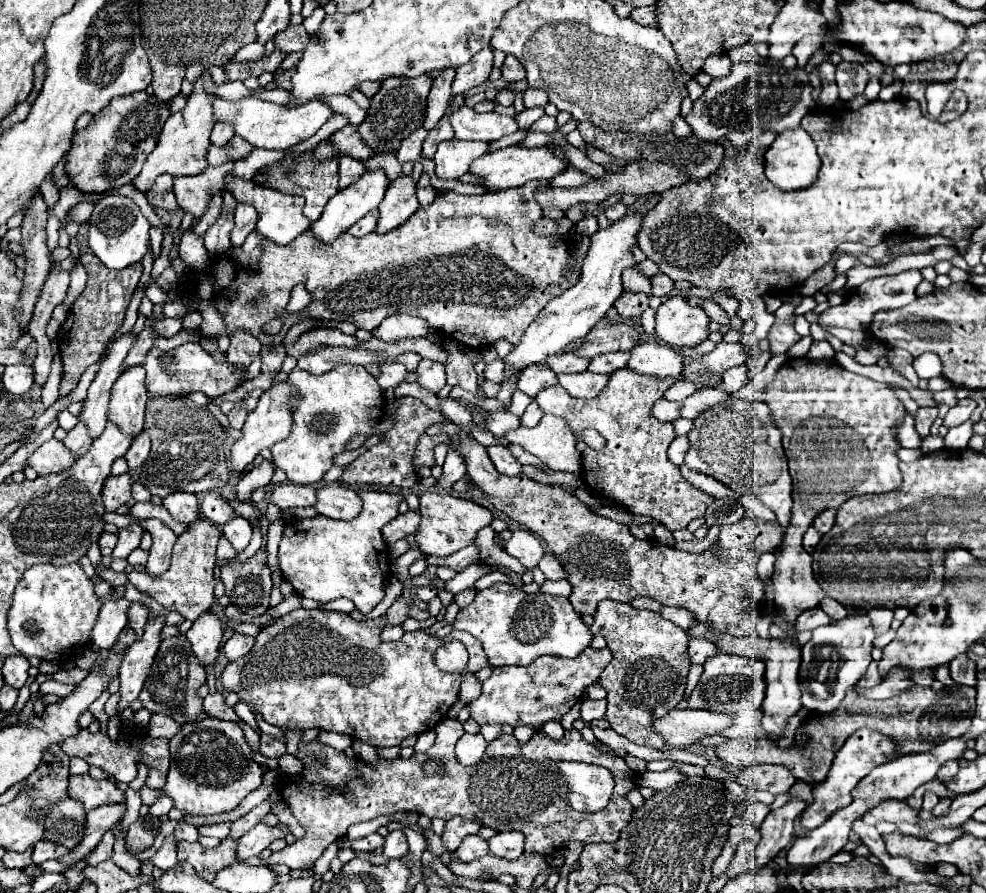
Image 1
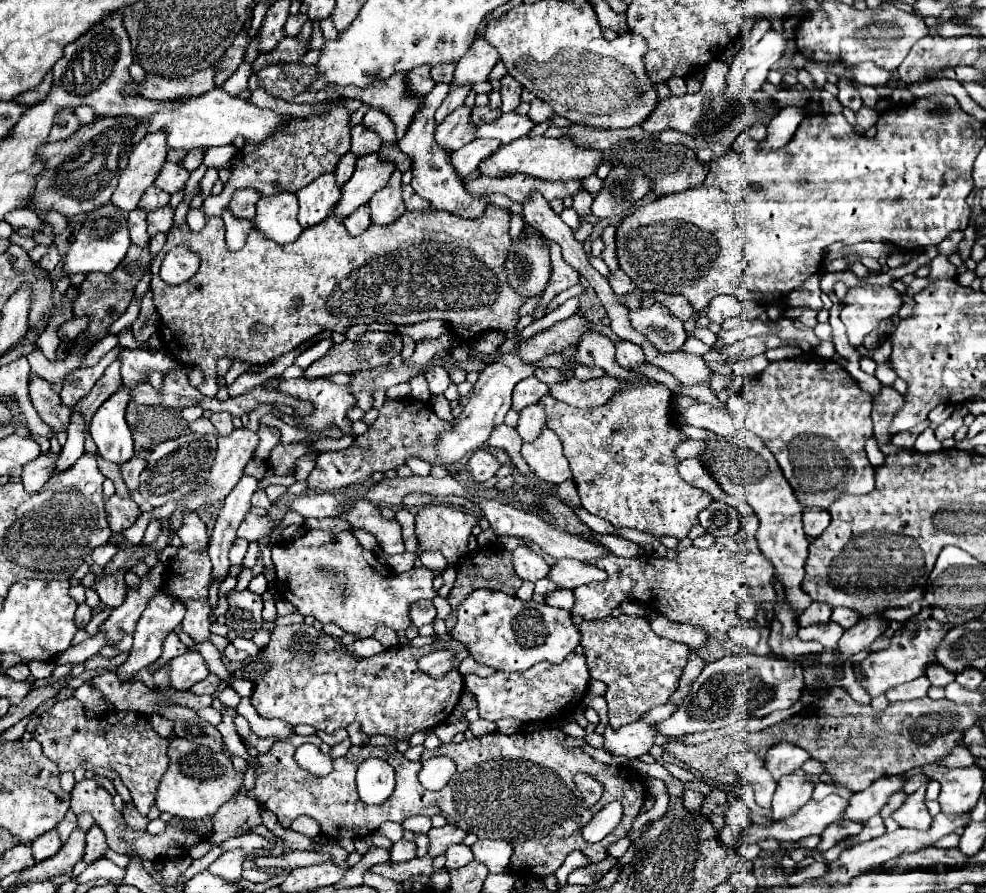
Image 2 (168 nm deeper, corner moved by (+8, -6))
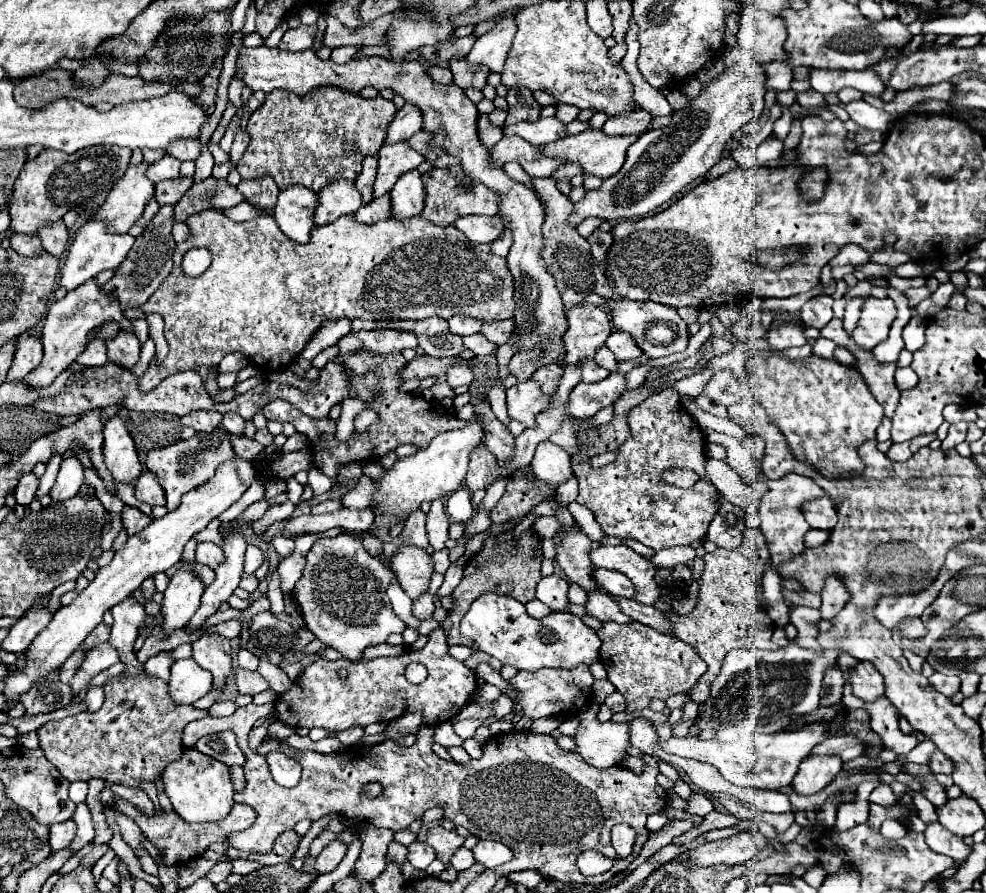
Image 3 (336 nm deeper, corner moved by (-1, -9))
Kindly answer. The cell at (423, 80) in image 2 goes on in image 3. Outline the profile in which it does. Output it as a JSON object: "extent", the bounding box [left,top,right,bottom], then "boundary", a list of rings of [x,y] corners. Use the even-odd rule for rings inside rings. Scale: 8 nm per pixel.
{"extent":[423,61,453,85],"boundary":[[[423,61],[423,67],[427,67],[427,75],[435,81],[435,83],[439,83],[439,85],[449,85],[451,81],[453,81],[453,75],[451,75],[451,71],[449,69],[443,69],[443,67],[439,67],[439,65],[425,65],[425,61]]]}

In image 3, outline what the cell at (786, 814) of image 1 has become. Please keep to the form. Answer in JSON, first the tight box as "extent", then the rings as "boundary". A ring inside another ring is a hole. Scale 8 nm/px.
{"extent":[791,755,841,797],"boundary":[[[809,755],[801,761],[791,787],[795,789],[797,795],[811,797],[811,795],[819,793],[821,789],[825,789],[825,785],[829,785],[837,773],[841,773],[841,759],[839,757]]]}

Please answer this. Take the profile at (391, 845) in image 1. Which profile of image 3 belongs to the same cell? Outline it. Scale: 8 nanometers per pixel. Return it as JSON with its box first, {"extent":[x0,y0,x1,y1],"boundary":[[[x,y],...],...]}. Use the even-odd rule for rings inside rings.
{"extent":[409,843,435,869],"boundary":[[[411,843],[409,845],[409,863],[415,869],[427,869],[429,863],[435,859],[435,851],[427,843]]]}

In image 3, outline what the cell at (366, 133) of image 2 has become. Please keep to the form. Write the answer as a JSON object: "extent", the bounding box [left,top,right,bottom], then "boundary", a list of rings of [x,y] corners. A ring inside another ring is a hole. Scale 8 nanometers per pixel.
{"extent":[385,103,423,145],"boundary":[[[405,103],[403,109],[395,113],[395,119],[389,123],[385,143],[393,145],[393,143],[409,139],[411,135],[415,135],[421,129],[421,123],[423,123],[423,119],[421,119],[419,109]]]}

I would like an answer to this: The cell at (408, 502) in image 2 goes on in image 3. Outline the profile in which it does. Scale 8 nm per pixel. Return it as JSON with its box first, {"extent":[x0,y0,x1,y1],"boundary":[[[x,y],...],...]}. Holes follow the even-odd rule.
{"extent":[393,509,429,549],"boundary":[[[421,509],[413,511],[399,535],[399,539],[395,539],[393,543],[399,543],[399,541],[407,541],[411,545],[417,545],[421,549],[425,549],[429,545],[427,541],[427,533],[425,533],[425,521],[427,521],[427,513],[423,513]]]}

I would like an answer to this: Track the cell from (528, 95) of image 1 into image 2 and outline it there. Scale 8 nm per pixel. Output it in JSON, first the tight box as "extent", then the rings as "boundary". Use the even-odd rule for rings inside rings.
{"extent":[528,98,554,124],"boundary":[[[534,98],[532,104],[530,104],[528,116],[530,116],[536,124],[540,124],[540,122],[546,121],[553,113],[554,111],[548,103],[542,102],[540,98]]]}

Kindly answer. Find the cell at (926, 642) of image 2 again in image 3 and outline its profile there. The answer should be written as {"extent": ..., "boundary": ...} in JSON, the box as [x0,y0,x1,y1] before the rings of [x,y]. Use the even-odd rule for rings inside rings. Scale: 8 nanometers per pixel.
{"extent":[849,661,885,703],"boundary":[[[863,661],[857,663],[853,667],[849,681],[853,685],[853,695],[867,703],[873,703],[885,695],[883,675],[871,663],[863,663]]]}

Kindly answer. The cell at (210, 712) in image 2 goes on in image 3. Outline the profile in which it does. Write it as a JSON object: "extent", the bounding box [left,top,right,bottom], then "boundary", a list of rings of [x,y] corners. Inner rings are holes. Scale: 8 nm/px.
{"extent":[37,597,209,787],"boundary":[[[127,597],[115,605],[111,613],[115,623],[111,627],[109,641],[121,653],[121,661],[127,667],[123,673],[127,681],[105,687],[105,703],[99,711],[85,711],[61,721],[49,721],[37,729],[37,735],[45,757],[61,771],[67,781],[89,781],[93,777],[101,777],[109,783],[139,787],[143,781],[155,783],[155,779],[161,777],[163,769],[181,757],[183,727],[195,719],[207,717],[209,711],[201,711],[191,705],[177,705],[171,701],[167,685],[161,679],[143,675],[143,665],[133,653],[137,629],[147,619],[143,605],[135,601],[135,597]]]}

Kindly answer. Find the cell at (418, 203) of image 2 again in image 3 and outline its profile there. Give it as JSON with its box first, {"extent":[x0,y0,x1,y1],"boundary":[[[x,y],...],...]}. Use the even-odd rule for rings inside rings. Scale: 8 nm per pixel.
{"extent":[421,167,499,227],"boundary":[[[443,167],[443,169],[431,169],[421,175],[423,187],[425,187],[425,207],[421,211],[421,217],[427,221],[447,227],[455,221],[459,215],[495,215],[499,211],[499,193],[491,191],[483,183],[471,181],[459,167]]]}

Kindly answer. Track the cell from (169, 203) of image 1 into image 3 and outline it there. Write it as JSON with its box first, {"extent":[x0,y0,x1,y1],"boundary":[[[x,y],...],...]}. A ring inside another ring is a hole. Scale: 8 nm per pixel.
{"extent":[155,177,193,205],"boundary":[[[179,177],[177,181],[159,183],[155,185],[155,199],[159,205],[175,205],[191,185],[193,185],[191,177]]]}

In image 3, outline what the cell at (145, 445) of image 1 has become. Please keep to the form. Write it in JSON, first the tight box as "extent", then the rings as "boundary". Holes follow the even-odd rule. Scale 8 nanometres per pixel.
{"extent":[135,469,165,505],"boundary":[[[145,469],[137,481],[135,481],[135,497],[149,505],[165,505],[165,493],[163,487],[157,481],[157,475],[149,469]]]}

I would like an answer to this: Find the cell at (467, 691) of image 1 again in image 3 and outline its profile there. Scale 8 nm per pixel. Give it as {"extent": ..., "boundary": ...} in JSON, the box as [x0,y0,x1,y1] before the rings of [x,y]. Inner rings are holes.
{"extent":[461,593,601,671],"boundary":[[[495,593],[481,595],[471,603],[469,613],[461,621],[461,635],[471,637],[481,651],[519,671],[537,671],[541,667],[571,669],[581,663],[589,665],[599,659],[601,647],[597,633],[577,615],[563,611],[549,613],[543,619],[533,619],[527,615],[523,603]]]}

